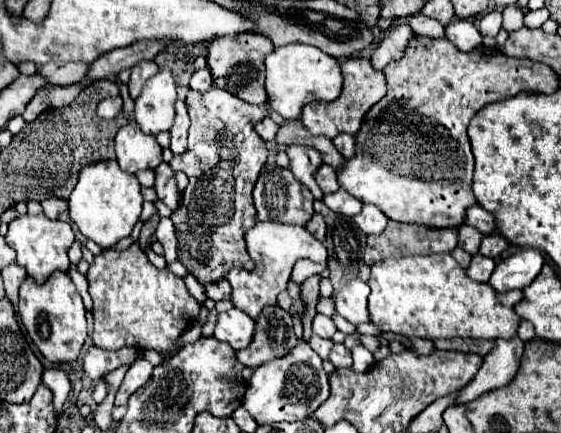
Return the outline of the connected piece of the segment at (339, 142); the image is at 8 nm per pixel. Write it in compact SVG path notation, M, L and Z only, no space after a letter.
M340 133L338 137L332 139L334 147L342 153L342 157L350 159L354 155L354 135L348 135L348 133Z

